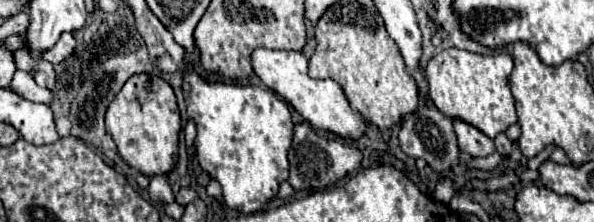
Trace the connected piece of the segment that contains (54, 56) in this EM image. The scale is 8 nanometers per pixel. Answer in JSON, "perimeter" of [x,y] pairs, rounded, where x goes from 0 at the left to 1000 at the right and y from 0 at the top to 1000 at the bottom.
{"perimeter":[[[103,149],[96,203],[89,203],[89,221],[82,221],[82,239],[69,239],[72,266],[79,266],[82,284],[103,284],[106,266],[113,266],[126,221],[126,167],[123,149]]]}

